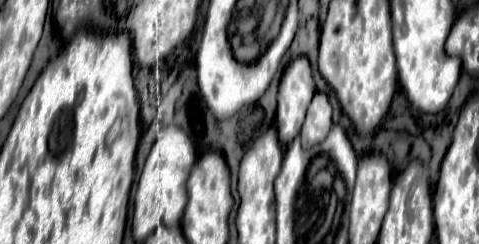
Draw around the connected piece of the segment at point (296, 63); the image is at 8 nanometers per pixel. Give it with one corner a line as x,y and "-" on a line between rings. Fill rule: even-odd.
305,56
295,58
281,78
277,96
275,126
281,146
291,144
293,138
299,134
309,100
315,96
315,92
317,88
313,84
309,60

